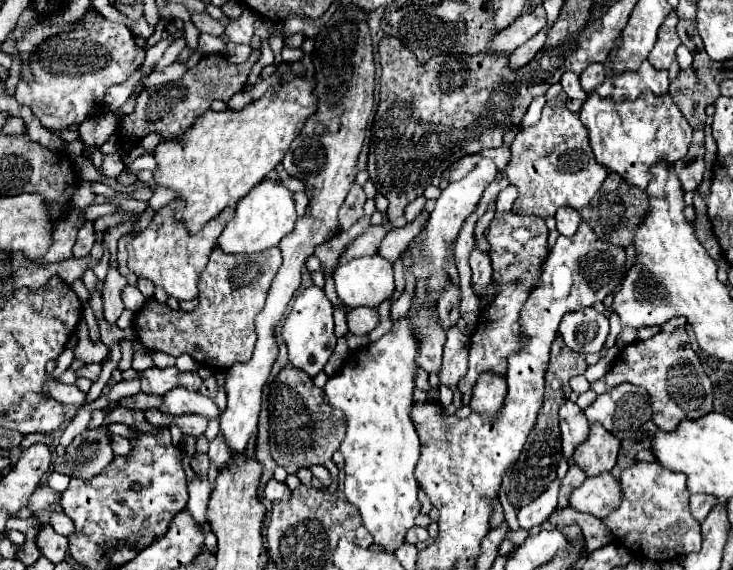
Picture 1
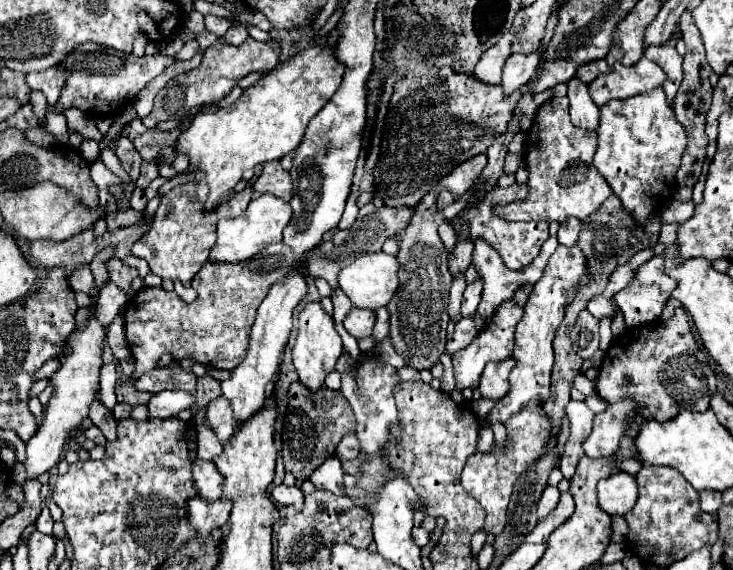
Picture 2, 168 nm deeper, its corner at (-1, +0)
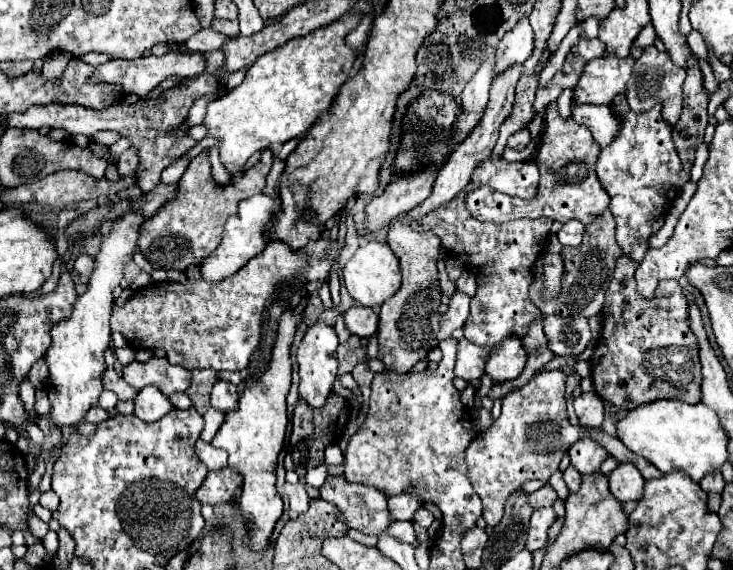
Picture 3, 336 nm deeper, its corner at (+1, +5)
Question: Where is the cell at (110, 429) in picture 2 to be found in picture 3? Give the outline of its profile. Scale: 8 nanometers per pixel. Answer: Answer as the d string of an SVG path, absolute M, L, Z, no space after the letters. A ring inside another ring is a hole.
M93 406L93 408L85 414L85 418L83 418L81 422L93 422L93 424L99 424L99 422L105 422L107 418L109 418L109 414L107 414L103 408Z

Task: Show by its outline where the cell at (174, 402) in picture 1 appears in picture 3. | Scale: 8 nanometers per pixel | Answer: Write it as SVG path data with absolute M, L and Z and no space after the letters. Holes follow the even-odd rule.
M145 386L143 390L139 390L133 404L135 404L135 416L141 418L143 422L157 422L159 418L163 418L173 410L169 398L161 394L155 386Z

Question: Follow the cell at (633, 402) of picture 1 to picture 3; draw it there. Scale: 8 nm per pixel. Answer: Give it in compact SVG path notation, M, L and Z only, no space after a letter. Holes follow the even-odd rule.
M583 438L571 446L569 458L571 464L579 470L579 474L595 474L607 458L607 452L591 438Z

